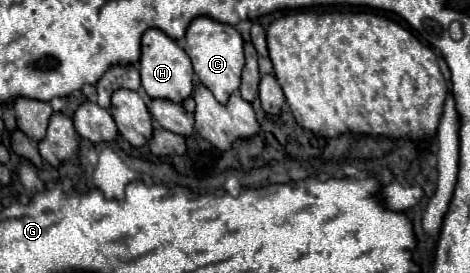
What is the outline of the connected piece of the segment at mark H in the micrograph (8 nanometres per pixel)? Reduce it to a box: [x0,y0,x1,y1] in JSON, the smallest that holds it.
[139,28,195,104]

